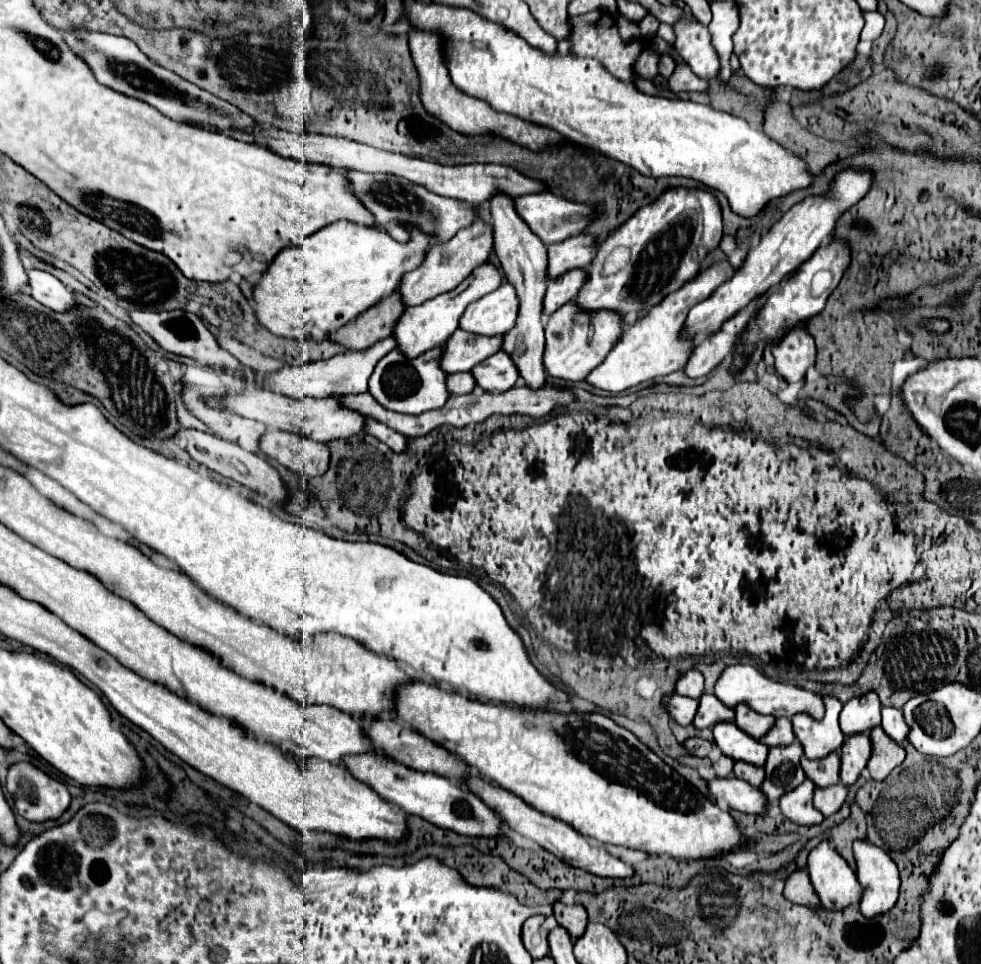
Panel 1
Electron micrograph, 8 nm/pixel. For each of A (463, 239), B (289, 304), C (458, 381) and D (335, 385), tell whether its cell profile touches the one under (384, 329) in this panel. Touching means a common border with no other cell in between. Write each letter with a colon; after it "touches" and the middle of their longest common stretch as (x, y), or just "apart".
A: touches (402, 298)
B: touches (364, 311)
C: apart
D: touches (372, 345)

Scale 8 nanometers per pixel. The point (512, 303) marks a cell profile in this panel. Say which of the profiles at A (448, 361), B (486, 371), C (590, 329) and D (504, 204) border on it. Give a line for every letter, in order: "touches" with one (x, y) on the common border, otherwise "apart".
A: touches (479, 334)
B: apart
C: apart
D: touches (518, 307)

